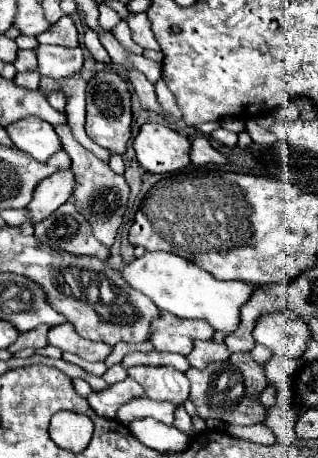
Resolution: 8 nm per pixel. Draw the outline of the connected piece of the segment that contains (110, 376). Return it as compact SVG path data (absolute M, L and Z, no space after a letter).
M115 364L113 368L109 368L103 376L101 376L107 384L115 384L115 382L121 382L127 378L127 370L123 370L121 364Z

